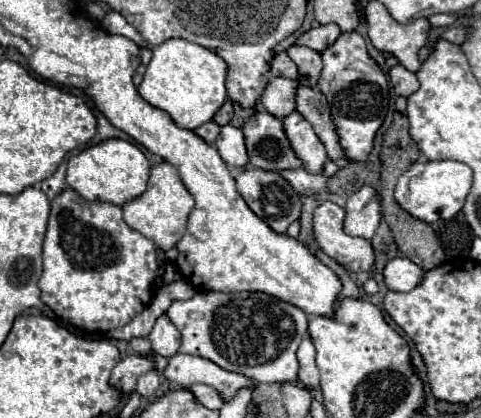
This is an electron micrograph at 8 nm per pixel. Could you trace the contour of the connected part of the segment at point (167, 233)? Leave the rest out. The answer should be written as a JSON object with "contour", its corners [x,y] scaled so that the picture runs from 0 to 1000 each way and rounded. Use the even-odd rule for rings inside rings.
{"contour":[[[335,385],[314,404],[306,457],[256,490],[256,524],[268,543],[277,543],[281,553],[314,572],[331,596],[351,600],[372,581],[376,562],[385,557],[385,538],[401,495],[405,495],[405,481],[389,457],[389,447],[380,443],[380,433],[372,428],[368,404],[356,390]]]}

